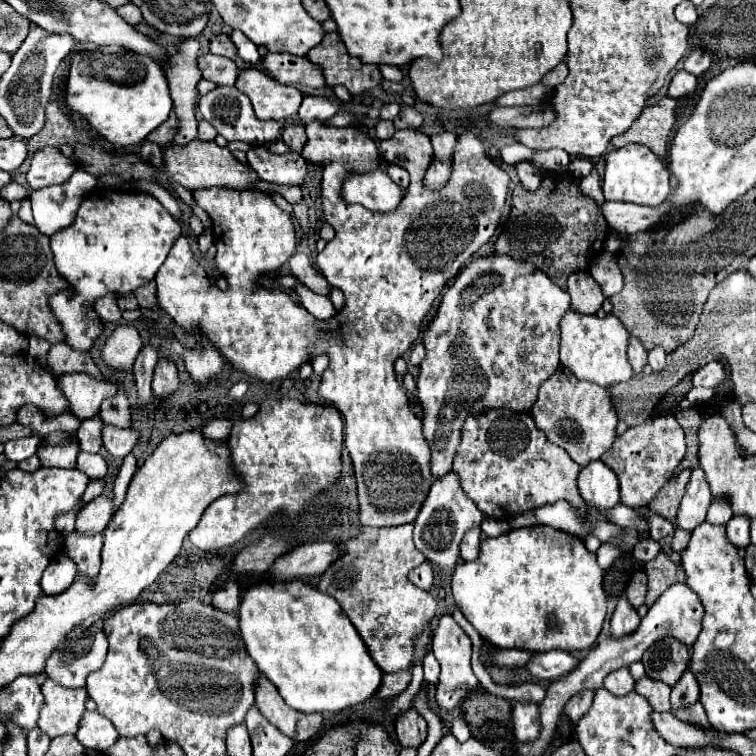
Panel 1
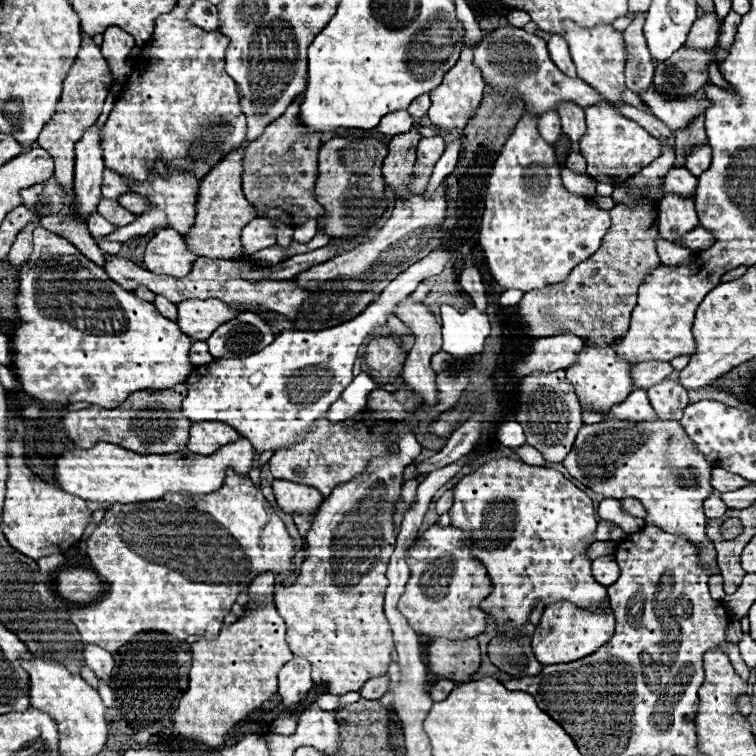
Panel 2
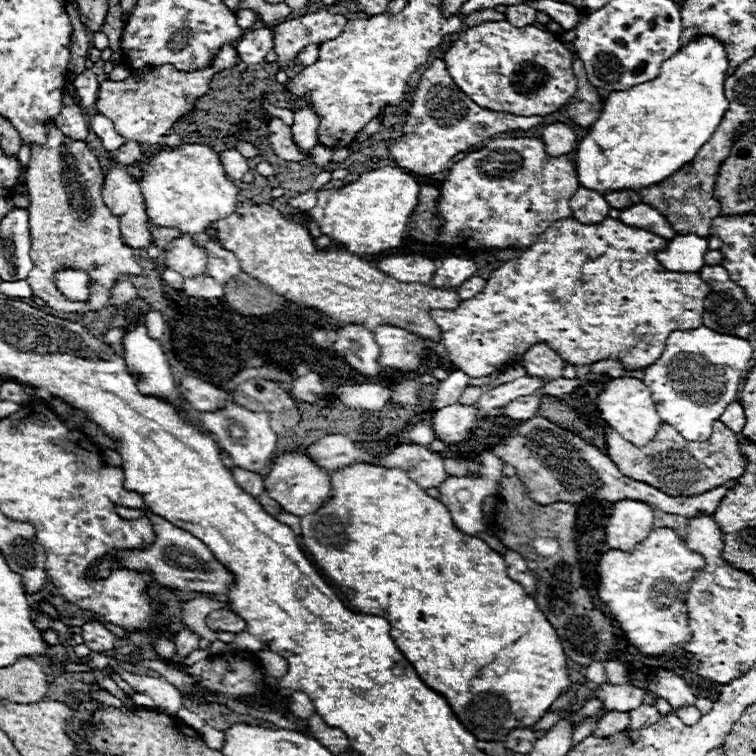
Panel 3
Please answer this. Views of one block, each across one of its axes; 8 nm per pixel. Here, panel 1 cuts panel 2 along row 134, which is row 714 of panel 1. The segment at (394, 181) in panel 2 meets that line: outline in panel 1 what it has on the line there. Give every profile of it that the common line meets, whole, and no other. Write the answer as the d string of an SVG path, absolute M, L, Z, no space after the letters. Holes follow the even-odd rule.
M416 708L400 712L394 720L396 738L400 746L420 746L426 740L426 720Z

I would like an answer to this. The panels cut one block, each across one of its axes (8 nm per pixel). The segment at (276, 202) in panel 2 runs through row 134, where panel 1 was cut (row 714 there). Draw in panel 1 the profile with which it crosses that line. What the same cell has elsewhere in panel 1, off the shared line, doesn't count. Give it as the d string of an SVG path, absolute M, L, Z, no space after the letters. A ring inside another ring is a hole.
M264 676L256 680L254 706L270 724L274 724L280 732L294 738L296 742L310 740L318 732L318 724L324 724L320 714L304 714L286 706L280 694L276 694L276 686L272 686L272 682L268 682Z

